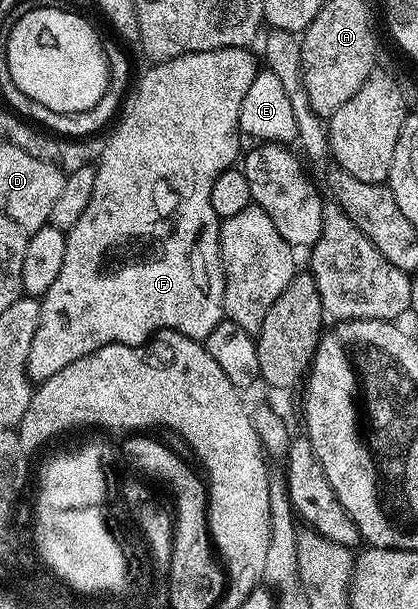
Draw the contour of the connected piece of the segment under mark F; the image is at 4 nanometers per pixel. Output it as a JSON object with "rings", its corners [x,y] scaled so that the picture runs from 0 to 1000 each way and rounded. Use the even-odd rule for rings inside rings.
{"rings":[[[526,79],[438,89],[414,99],[388,99],[356,108],[366,112],[352,113],[340,122],[328,146],[323,146],[323,138],[316,146],[318,159],[313,159],[313,151],[297,172],[294,189],[278,199],[280,212],[263,222],[258,220],[254,245],[246,246],[242,261],[227,269],[232,284],[227,286],[227,312],[218,312],[218,332],[208,332],[208,345],[199,345],[189,365],[179,365],[179,371],[165,376],[156,389],[160,417],[151,417],[151,438],[141,442],[141,456],[122,463],[122,470],[98,493],[93,535],[84,542],[84,555],[74,558],[74,581],[65,588],[72,624],[96,627],[122,621],[141,614],[151,601],[170,601],[170,594],[258,565],[328,568],[347,563],[359,552],[373,552],[376,547],[397,542],[488,562],[495,548],[505,548],[505,542],[524,535],[538,516],[533,502],[538,452],[529,435],[529,369],[514,345],[505,345],[505,305],[514,305],[514,292],[524,292],[524,286],[533,286],[569,268],[572,251],[579,248],[581,218],[572,207],[572,181],[581,176],[581,159],[600,143],[600,135],[610,135],[620,117],[617,94],[605,94],[600,87],[596,79]]]}

